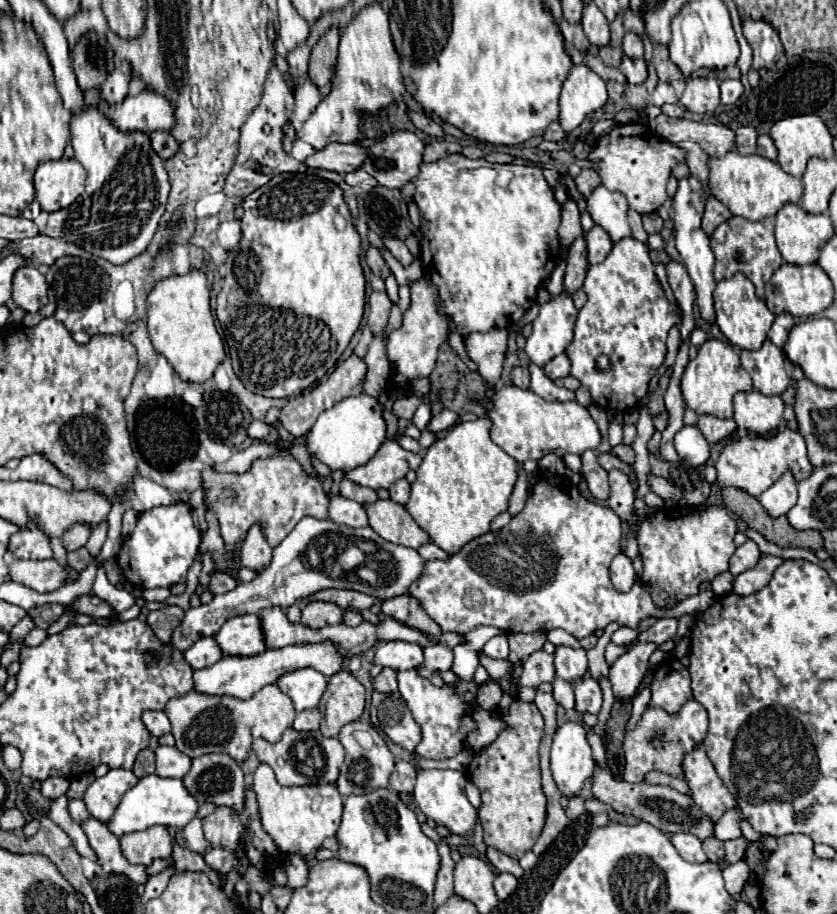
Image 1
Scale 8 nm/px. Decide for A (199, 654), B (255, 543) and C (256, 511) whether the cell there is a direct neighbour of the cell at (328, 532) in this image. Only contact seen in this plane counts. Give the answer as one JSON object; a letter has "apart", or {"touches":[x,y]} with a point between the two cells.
{"A":{"touches":[197,641]},"B":{"touches":[270,561]},"C":{"touches":[295,526]}}

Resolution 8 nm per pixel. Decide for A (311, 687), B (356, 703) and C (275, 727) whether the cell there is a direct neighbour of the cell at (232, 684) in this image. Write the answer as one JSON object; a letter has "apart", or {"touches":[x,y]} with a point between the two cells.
{"A":{"touches":[302,667]},"B":{"touches":[336,671]},"C":{"touches":[232,695]}}

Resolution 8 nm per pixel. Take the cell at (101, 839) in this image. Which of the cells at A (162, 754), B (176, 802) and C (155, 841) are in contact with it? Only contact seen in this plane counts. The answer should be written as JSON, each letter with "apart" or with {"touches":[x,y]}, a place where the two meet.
{"A":"apart","B":{"touches":[111,831]},"C":{"touches":[127,859]}}

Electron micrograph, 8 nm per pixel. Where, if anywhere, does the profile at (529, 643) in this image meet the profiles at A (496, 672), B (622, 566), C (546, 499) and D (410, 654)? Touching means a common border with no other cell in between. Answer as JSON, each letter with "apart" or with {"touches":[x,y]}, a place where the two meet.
{"A":{"touches":[509,663]},"B":"apart","C":{"touches":[527,632]},"D":"apart"}

